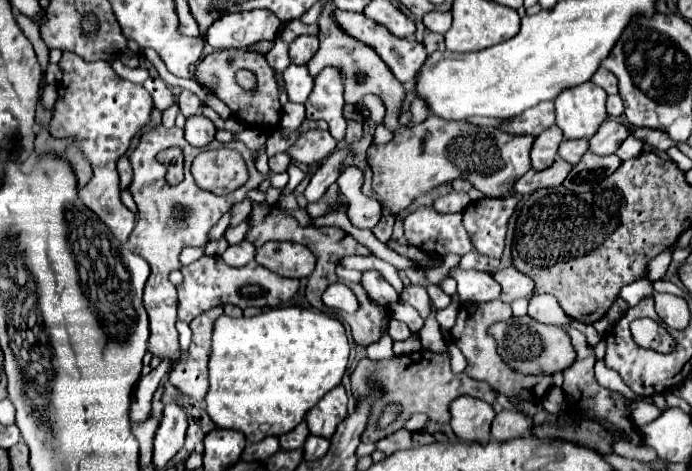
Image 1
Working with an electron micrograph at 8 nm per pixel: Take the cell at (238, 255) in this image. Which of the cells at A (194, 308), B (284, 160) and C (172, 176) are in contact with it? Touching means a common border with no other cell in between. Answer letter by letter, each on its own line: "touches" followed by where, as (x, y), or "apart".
A: touches (232, 265)
B: apart
C: apart

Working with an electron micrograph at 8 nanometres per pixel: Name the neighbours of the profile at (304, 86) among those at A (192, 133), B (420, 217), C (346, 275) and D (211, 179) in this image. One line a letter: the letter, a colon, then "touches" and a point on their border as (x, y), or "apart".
A: apart
B: apart
C: apart
D: apart

